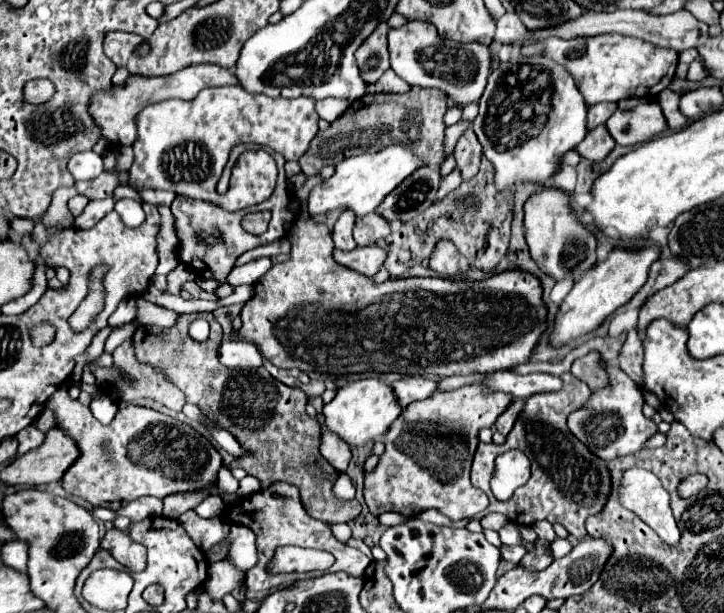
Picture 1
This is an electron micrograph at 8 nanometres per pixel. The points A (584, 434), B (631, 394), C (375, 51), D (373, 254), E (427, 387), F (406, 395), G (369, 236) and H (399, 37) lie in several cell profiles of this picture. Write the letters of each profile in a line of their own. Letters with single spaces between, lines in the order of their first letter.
A B
C
D
E F
G
H

